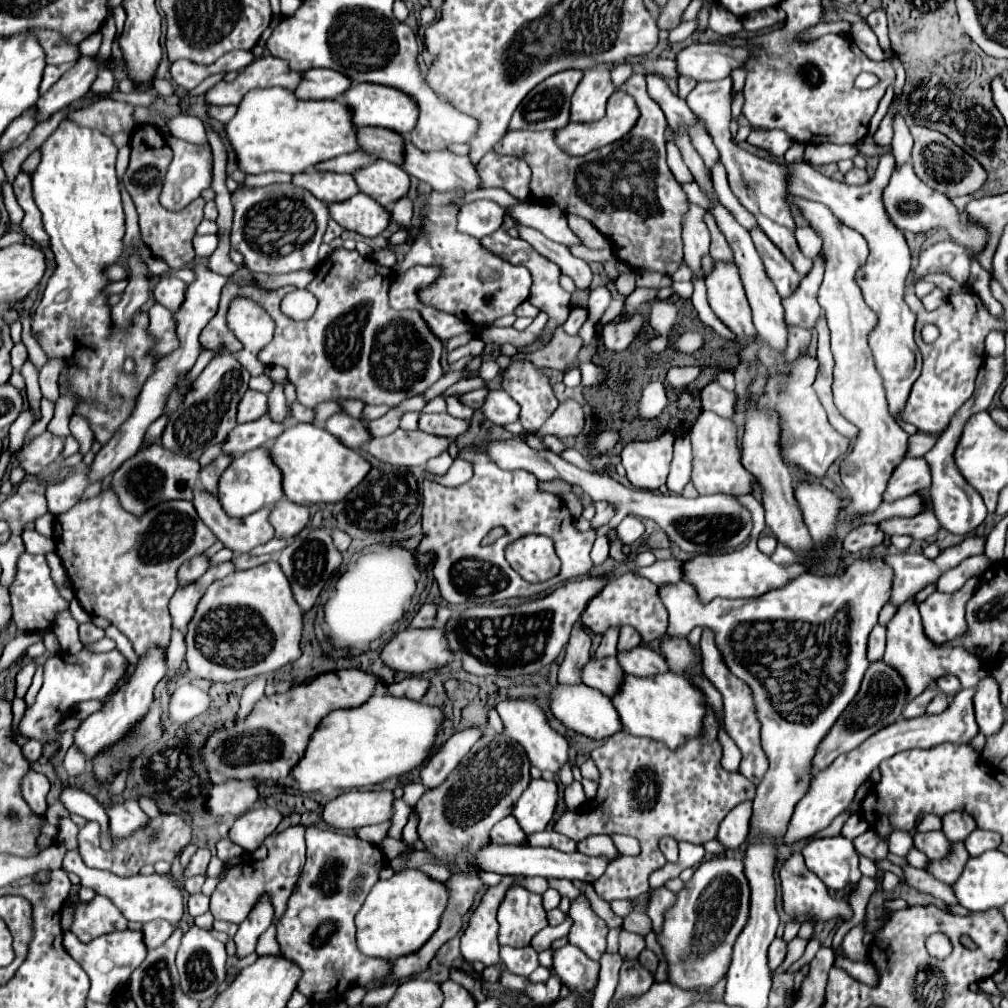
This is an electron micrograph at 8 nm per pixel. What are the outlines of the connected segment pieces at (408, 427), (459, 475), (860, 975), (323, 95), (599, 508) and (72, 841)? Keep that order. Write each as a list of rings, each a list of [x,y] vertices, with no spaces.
[[[409,411],[409,413],[403,415],[399,427],[403,429],[403,431],[417,431],[417,429],[419,429],[419,427],[417,427],[417,421],[419,421],[419,413],[417,413],[417,411]]]
[[[456,458],[447,472],[447,475],[431,475],[425,471],[425,479],[431,479],[435,483],[441,483],[441,485],[447,485],[447,487],[457,487],[469,481],[473,475],[471,471],[471,465],[469,462]]]
[[[839,957],[835,961],[835,965],[841,967],[841,969],[845,969],[847,973],[851,973],[851,977],[855,977],[855,979],[867,983],[867,985],[873,985],[877,981],[875,969],[871,967],[869,961],[865,961],[865,963],[853,963],[853,961],[847,961],[847,957]]]
[[[311,69],[301,73],[301,83],[293,91],[297,99],[339,99],[343,91],[351,87],[349,79],[343,79],[337,71]]]
[[[595,503],[595,517],[591,519],[591,529],[599,529],[601,525],[607,525],[613,511],[607,507],[607,503]]]
[[[61,817],[59,819],[61,823],[59,823],[59,843],[61,845],[65,845],[67,849],[77,849],[77,831],[79,831],[79,827],[69,819],[69,817]]]

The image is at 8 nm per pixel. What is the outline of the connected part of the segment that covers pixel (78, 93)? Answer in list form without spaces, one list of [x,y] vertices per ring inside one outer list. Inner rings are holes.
[[[79,57],[79,61],[45,95],[39,97],[35,105],[37,123],[47,121],[53,113],[81,99],[91,89],[91,83],[97,77],[97,69],[99,63],[95,57]]]

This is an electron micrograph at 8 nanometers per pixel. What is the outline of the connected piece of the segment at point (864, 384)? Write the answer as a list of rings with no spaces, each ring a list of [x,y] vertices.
[[[787,195],[787,203],[797,207],[809,227],[815,229],[815,233],[823,239],[821,255],[825,261],[825,273],[819,287],[819,305],[825,311],[831,329],[831,351],[835,359],[833,395],[837,409],[853,425],[859,427],[857,441],[851,453],[841,463],[841,479],[845,485],[845,493],[851,499],[849,511],[869,515],[871,511],[875,511],[875,507],[879,507],[881,495],[887,489],[887,481],[895,467],[905,459],[909,445],[909,435],[897,427],[887,411],[883,381],[867,345],[867,337],[877,325],[877,313],[863,301],[861,289],[855,283],[855,273],[867,261],[869,247],[863,235],[837,221],[825,205],[795,195]]]

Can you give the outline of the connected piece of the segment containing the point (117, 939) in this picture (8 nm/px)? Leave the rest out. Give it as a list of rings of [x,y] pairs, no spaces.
[[[117,931],[117,933],[107,933],[91,943],[82,943],[73,933],[64,933],[63,947],[65,951],[85,969],[85,973],[91,977],[91,991],[89,991],[89,1001],[109,1005],[113,995],[121,989],[121,983],[129,981],[129,975],[145,961],[147,957],[147,947],[143,941],[141,931]]]

